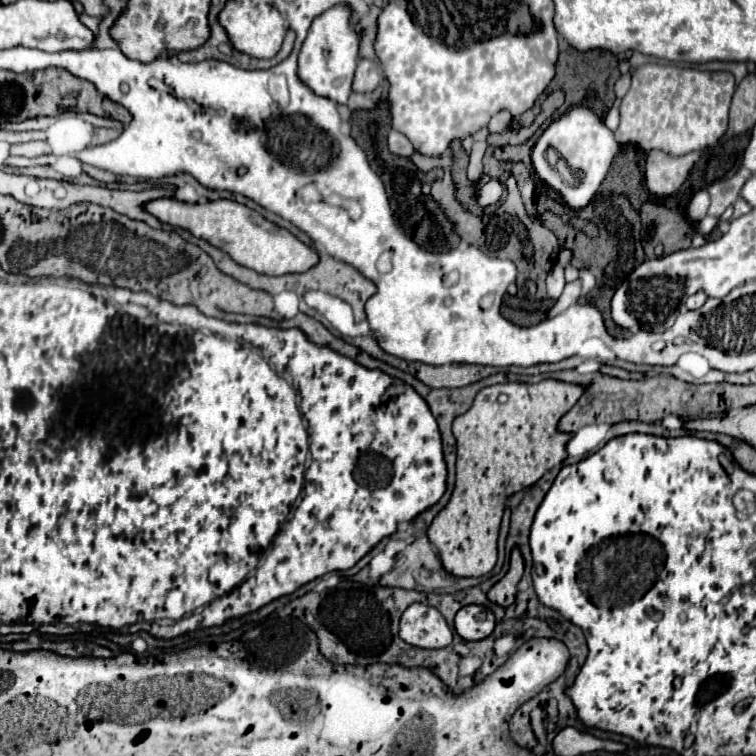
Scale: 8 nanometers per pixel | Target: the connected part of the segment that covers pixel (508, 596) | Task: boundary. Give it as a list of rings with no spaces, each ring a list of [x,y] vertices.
[[[515,548],[511,552],[511,566],[509,566],[509,572],[489,590],[489,600],[507,608],[515,602],[517,598],[517,584],[523,576],[523,570],[525,570],[525,562],[523,562],[523,556],[519,552],[519,548]]]

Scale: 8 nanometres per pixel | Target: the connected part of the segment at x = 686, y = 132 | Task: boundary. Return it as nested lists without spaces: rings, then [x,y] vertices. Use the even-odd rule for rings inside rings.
[[[663,64],[639,66],[621,102],[621,124],[615,138],[619,144],[635,142],[647,152],[657,148],[671,156],[703,150],[705,144],[717,142],[717,134],[727,130],[727,110],[735,90],[729,84],[735,84],[731,72],[703,72]]]

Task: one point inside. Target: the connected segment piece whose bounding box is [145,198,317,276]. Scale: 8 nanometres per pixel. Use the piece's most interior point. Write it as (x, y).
(251, 241)

